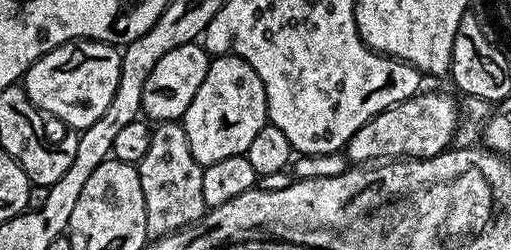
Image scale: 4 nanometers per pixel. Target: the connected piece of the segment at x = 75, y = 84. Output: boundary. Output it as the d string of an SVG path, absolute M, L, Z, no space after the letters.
M76 40L43 54L21 79L23 91L44 115L52 114L75 132L82 132L109 108L121 76L121 54L106 42Z

